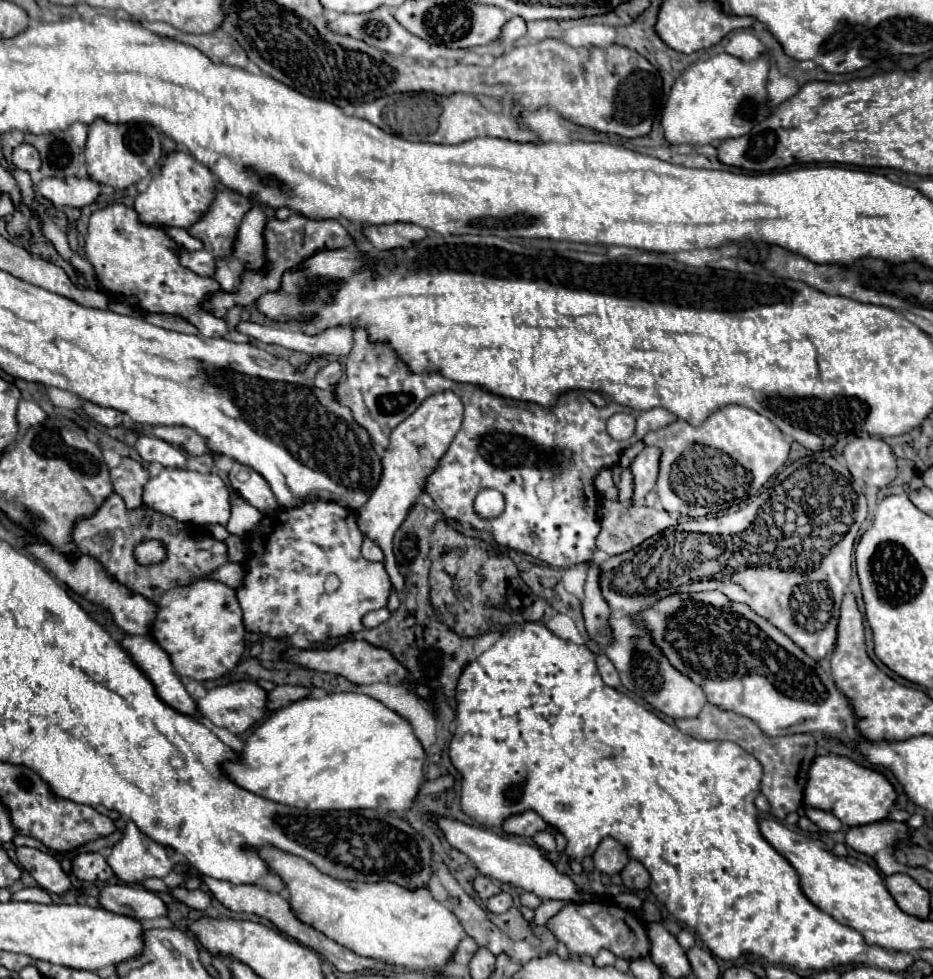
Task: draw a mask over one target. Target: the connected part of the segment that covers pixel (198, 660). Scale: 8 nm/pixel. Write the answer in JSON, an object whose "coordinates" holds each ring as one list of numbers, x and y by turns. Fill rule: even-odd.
{"coordinates":[[197,580,189,586,167,590,159,600,159,614,153,622,157,644,171,656,173,670,187,678,219,678,235,668,245,642,243,612,237,592,217,580]]}

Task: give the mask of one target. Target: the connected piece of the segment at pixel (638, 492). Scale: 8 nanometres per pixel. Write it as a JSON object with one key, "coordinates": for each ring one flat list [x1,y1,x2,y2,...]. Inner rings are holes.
{"coordinates":[[645,446,635,462,631,464,631,472,635,478,635,498,645,498,647,492,655,488,657,472,659,472,659,458,661,450,655,446]]}

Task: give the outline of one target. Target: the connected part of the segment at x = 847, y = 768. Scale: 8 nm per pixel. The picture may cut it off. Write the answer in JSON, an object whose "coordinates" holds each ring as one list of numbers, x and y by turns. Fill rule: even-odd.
{"coordinates":[[817,756,813,760,813,766,809,768,805,804,835,814,845,826,863,826,885,820,895,800,897,792,881,772,861,766,847,756]]}

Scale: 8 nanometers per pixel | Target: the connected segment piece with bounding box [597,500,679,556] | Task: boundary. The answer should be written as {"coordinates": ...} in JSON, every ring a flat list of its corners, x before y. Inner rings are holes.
{"coordinates":[[603,500,603,504,619,504,611,518,603,520,601,532,597,536,597,548,609,556,627,552,641,544,643,540,679,524,665,510,655,510,647,506,625,506,621,502]]}

